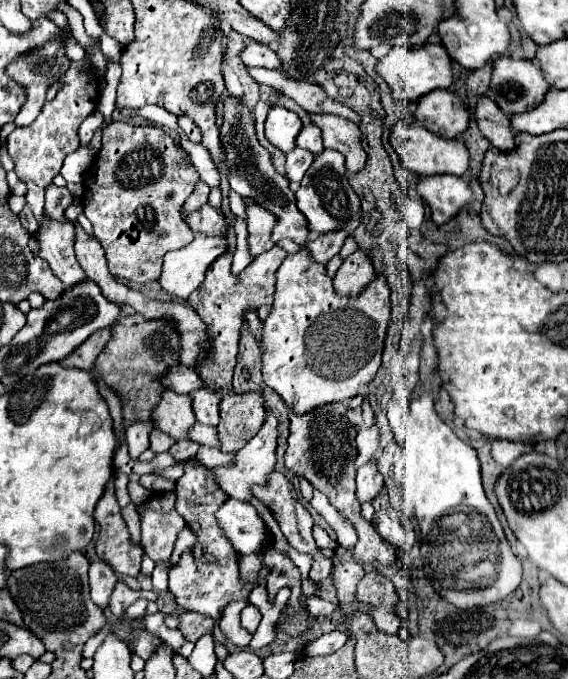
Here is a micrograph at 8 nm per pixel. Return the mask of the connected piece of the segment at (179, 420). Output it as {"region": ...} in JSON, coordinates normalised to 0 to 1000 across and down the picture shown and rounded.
{"region":[[[289,576],[275,605],[268,605],[268,626],[303,647],[327,647],[327,632],[342,626],[338,588],[306,576]]]}

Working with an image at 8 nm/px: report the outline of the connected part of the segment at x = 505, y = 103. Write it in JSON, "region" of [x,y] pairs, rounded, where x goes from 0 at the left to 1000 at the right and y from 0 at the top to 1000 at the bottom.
{"region":[[[884,81],[866,96],[863,140],[891,166],[923,166],[958,149],[965,122],[947,96]]]}

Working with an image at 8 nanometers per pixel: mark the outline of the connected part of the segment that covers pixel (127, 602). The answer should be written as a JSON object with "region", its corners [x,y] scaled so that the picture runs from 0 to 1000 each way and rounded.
{"region":[[[208,853],[204,865],[201,865],[197,876],[194,876],[194,891],[190,891],[190,897],[194,897],[204,909],[215,909],[218,900],[222,900],[243,879],[257,879],[262,885],[273,887],[280,875],[268,870],[232,870],[232,867],[225,867],[225,865]]]}

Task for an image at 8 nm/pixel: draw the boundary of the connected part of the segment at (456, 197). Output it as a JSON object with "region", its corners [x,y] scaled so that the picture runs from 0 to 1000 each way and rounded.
{"region":[[[806,258],[739,261],[732,270],[732,284],[754,299],[768,331],[789,328],[831,293],[831,278]]]}

